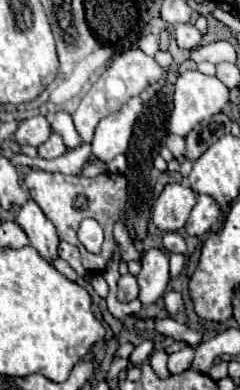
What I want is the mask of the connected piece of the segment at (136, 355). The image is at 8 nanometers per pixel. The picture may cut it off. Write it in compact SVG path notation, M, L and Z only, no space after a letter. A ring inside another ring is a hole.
M143 341L143 343L139 343L133 351L131 351L131 355L129 355L129 363L131 365L141 365L147 357L149 357L149 353L153 351L153 341Z

